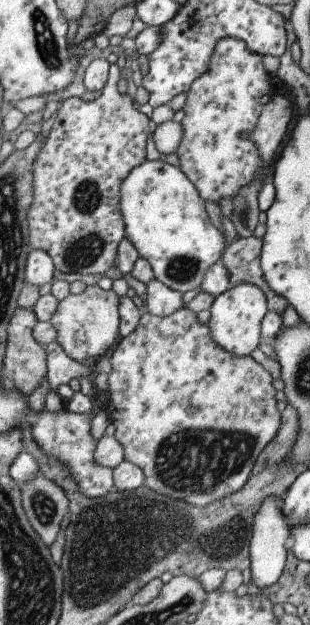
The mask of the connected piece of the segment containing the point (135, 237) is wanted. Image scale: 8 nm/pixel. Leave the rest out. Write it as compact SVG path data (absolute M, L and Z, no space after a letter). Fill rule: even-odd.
M143 160L121 182L119 209L124 219L124 237L136 247L139 257L151 265L154 279L182 294L201 287L205 272L221 259L224 235L209 220L205 200L193 182L177 167L161 160Z

